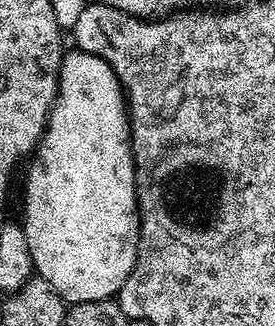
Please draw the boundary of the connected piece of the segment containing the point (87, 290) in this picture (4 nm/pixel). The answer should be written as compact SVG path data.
M80 49L66 50L61 56L61 71L57 75L57 100L49 110L49 126L41 134L35 154L28 164L29 176L25 179L25 219L23 226L27 233L27 246L31 248L31 261L34 272L55 289L60 299L66 304L86 303L87 301L103 301L113 299L127 281L137 256L137 242L141 232L141 219L137 215L137 190L135 189L135 169L133 168L133 145L129 134L129 113L124 91L117 75L107 65L107 61Z

